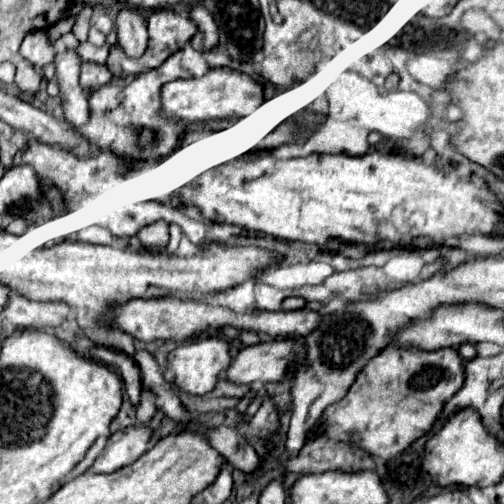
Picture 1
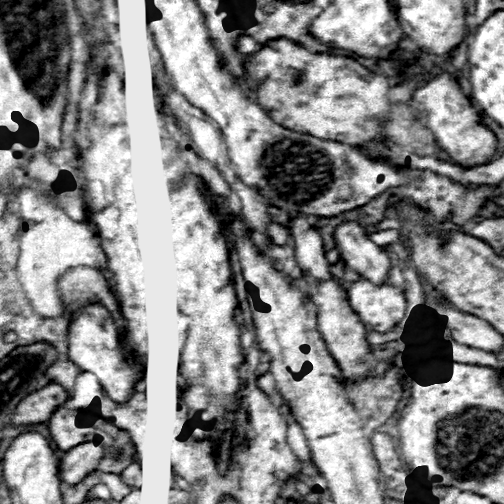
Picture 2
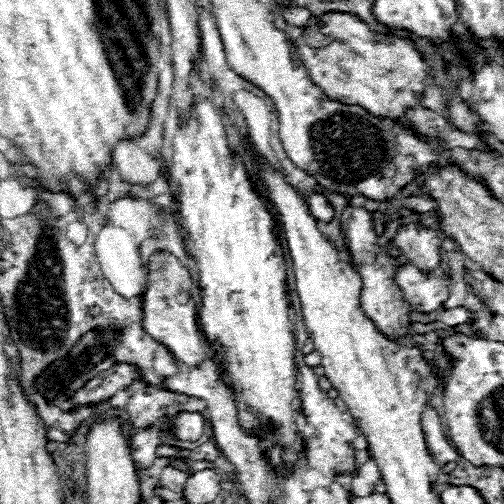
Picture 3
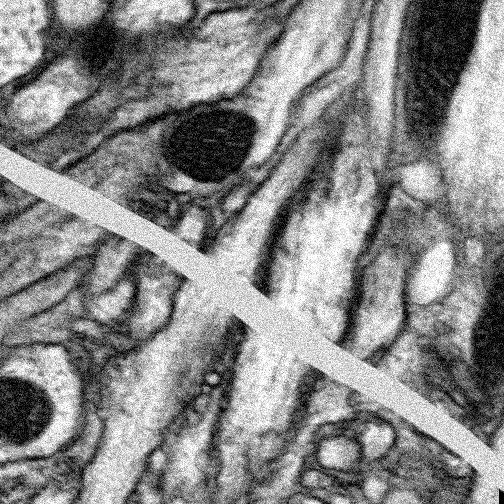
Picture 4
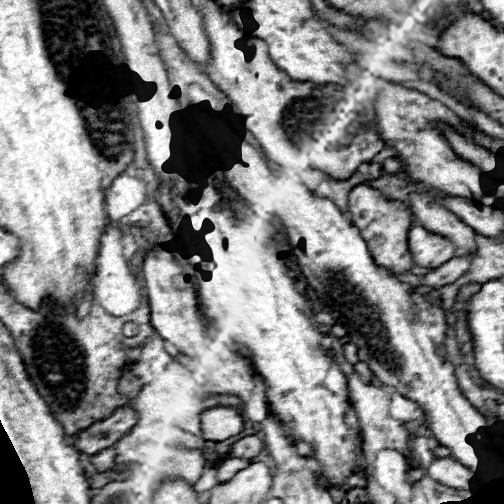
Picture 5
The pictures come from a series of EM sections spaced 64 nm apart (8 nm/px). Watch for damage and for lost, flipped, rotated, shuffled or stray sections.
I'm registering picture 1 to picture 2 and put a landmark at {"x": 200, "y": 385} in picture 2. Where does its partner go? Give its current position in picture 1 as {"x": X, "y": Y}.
{"x": 166, "y": 146}

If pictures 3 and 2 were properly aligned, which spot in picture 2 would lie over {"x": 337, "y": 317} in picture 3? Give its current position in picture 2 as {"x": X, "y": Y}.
{"x": 290, "y": 339}

